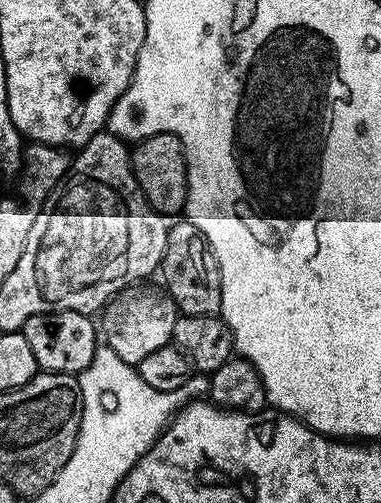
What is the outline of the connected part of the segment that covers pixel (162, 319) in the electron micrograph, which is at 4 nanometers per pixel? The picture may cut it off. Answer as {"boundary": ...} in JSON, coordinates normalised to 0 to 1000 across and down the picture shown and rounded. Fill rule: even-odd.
{"boundary":[[[357,563],[312,577],[270,612],[262,654],[281,692],[315,706],[315,714],[360,728],[367,716],[454,676],[459,634],[467,628],[457,596],[423,569]]]}

